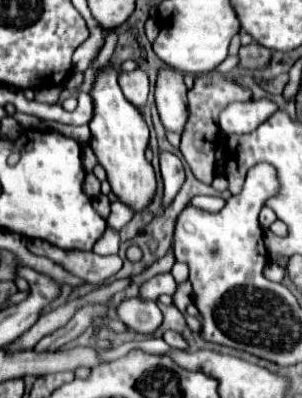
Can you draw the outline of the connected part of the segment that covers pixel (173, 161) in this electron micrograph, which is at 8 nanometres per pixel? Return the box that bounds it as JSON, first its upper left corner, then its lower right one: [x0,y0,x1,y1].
[159,152,185,212]

